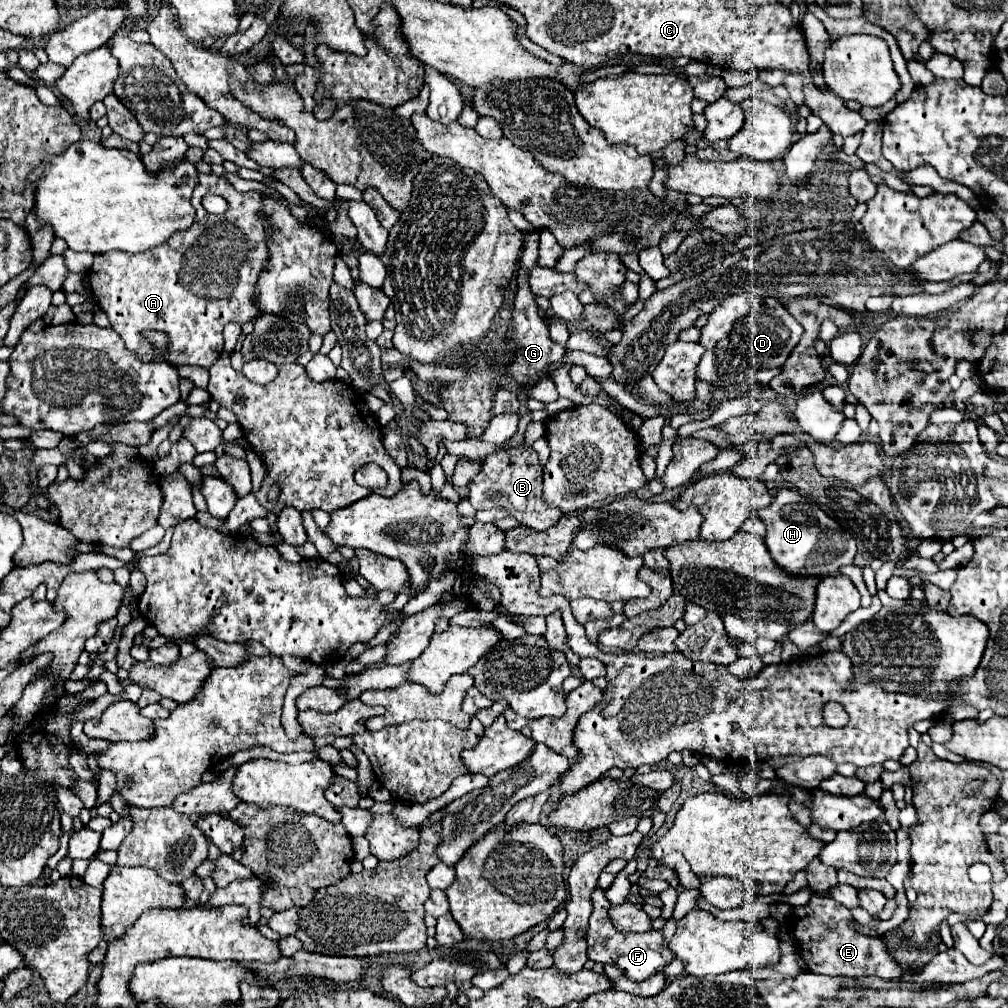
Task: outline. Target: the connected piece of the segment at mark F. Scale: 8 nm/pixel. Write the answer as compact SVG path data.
M595 888L591 894L593 900L593 914L589 918L589 932L587 932L587 956L593 962L601 962L601 964L613 964L621 970L623 976L627 976L633 982L641 982L647 980L649 976L661 972L671 960L673 954L669 952L669 948L663 946L663 934L661 930L651 930L645 934L633 934L633 932L619 932L611 918L609 918L609 908L611 902L605 898L605 892Z

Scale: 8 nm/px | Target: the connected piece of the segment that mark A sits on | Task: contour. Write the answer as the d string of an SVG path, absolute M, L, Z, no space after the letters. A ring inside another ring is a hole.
M201 174L199 176L199 186L195 188L195 198L191 200L191 204L197 208L197 216L195 216L195 224L189 228L189 232L183 232L183 238L179 240L179 234L173 236L173 240L169 240L169 244L161 244L161 248L151 248L149 252L141 252L141 254L133 254L129 256L127 252L107 252L107 254L101 254L101 256L95 256L95 262L91 266L91 272L89 272L89 280L91 280L91 288L93 288L93 296L95 300L99 302L101 310L107 314L109 322L111 322L111 328L125 340L125 346L129 350L133 350L141 358L149 362L149 360L155 360L157 358L157 349L153 346L147 338L145 338L141 332L143 330L161 330L167 334L169 338L169 362L175 364L175 366L183 366L183 364L199 364L203 368L209 368L223 352L223 326L229 324L229 322L251 322L259 316L259 306L257 306L257 278L263 270L263 264L269 260L269 248L267 248L267 236L269 232L273 232L271 228L265 228L265 216L263 216L263 196L259 192L247 192L247 194L241 194L233 188L233 184L225 178L225 176L215 176L215 174ZM205 192L215 192L215 194L223 194L223 198L227 198L229 202L229 212L227 214L209 214L203 204L201 204L201 198L205 196Z

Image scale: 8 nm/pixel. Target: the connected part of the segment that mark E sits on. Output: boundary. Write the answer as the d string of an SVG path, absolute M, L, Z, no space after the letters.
M815 860L813 870L807 872L811 900L805 906L793 908L793 924L799 920L809 920L809 948L801 950L801 956L805 960L807 970L829 974L829 976L879 976L879 978L901 978L903 970L901 966L889 958L887 948L883 946L881 938L867 936L857 930L857 924L851 916L851 910L835 902L829 892L837 884L837 870L831 866L825 866L825 878L823 878L823 866L819 860Z

